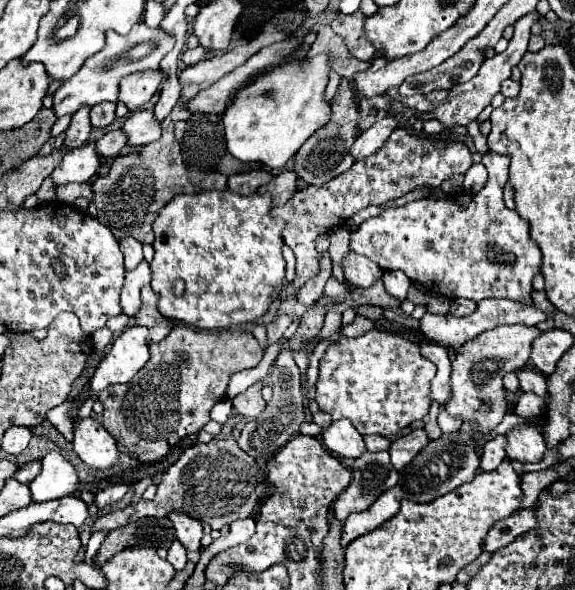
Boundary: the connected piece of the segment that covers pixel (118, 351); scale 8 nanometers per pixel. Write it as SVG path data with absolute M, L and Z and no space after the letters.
M130 326L114 340L108 356L100 362L96 374L92 376L92 380L89 382L92 396L79 408L73 431L76 429L77 420L91 415L92 407L98 399L100 390L104 390L110 384L128 382L148 362L146 336L148 336L146 328Z

